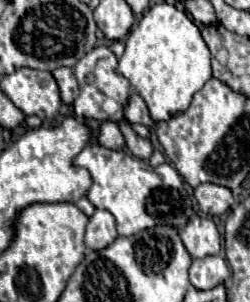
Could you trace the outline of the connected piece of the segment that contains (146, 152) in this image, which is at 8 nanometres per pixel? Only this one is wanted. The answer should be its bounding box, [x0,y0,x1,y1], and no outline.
[119,121,153,161]

